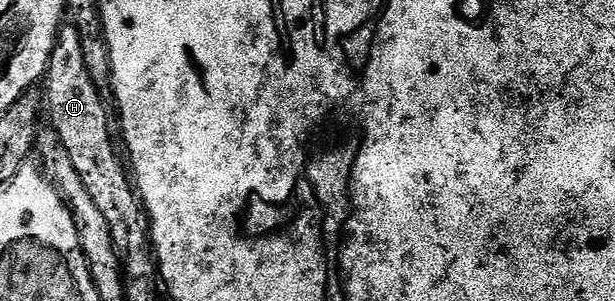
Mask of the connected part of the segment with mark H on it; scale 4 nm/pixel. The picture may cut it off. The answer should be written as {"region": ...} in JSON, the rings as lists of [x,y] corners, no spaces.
{"region":[[[73,23],[63,24],[58,33],[58,42],[50,56],[50,68],[44,78],[45,85],[44,99],[48,104],[49,124],[60,135],[62,145],[68,147],[72,167],[76,167],[80,179],[84,179],[84,187],[88,187],[92,203],[96,203],[104,219],[108,219],[108,231],[112,231],[112,239],[120,250],[126,277],[160,281],[150,240],[150,216],[146,214],[142,198],[132,184],[123,154],[121,157],[114,146],[116,133],[110,130],[110,113],[102,102],[103,94],[88,73],[78,28]]]}

